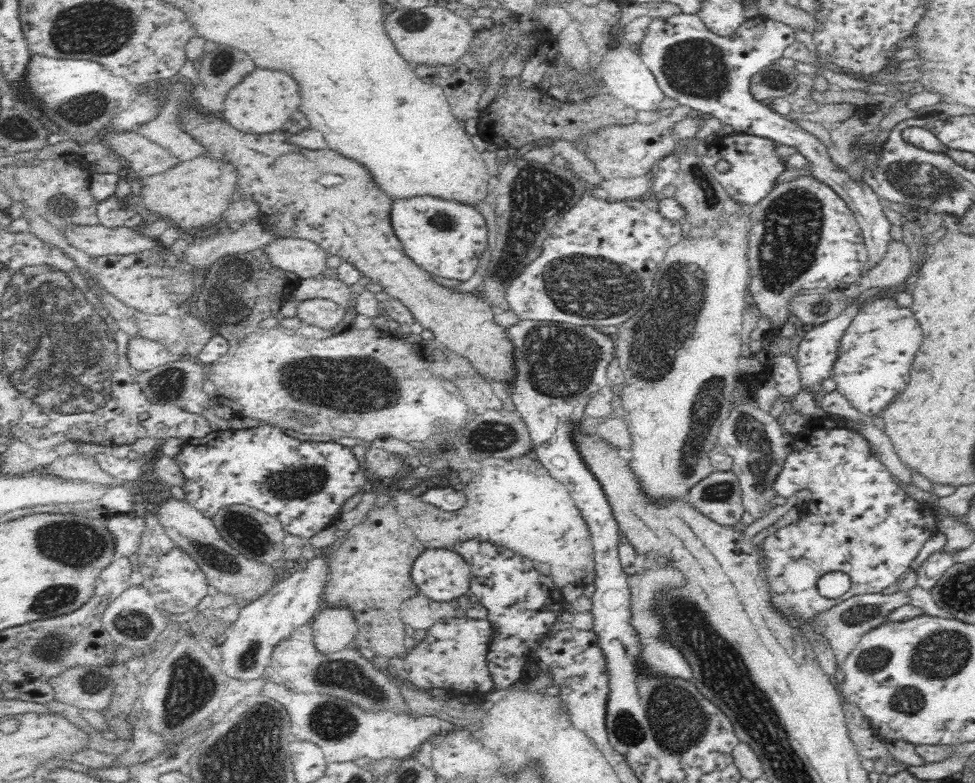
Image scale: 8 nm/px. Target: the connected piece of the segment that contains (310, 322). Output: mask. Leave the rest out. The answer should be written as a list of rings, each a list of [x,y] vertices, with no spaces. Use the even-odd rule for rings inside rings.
[[[308,298],[297,303],[297,320],[305,326],[318,326],[323,331],[340,325],[344,307],[326,298]]]

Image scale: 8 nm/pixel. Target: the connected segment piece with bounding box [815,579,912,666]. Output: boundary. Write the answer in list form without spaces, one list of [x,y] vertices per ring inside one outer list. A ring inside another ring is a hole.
[[[907,579],[902,583],[900,588],[896,590],[891,589],[890,592],[853,596],[817,616],[816,627],[821,629],[821,634],[828,640],[829,650],[833,653],[832,660],[835,666],[841,663],[854,650],[863,634],[866,634],[870,629],[884,624],[887,616],[894,609],[909,604],[909,585],[911,583],[911,579]]]

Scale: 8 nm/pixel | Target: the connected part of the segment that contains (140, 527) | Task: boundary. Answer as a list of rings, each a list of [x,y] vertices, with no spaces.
[[[120,515],[109,518],[105,525],[114,537],[114,558],[128,557],[134,559],[145,531],[144,517]]]

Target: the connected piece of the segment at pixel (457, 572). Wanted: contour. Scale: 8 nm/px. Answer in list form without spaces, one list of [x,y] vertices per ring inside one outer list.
[[[420,548],[411,568],[413,583],[420,594],[431,601],[460,604],[470,595],[471,570],[468,562],[456,551],[446,548]]]

